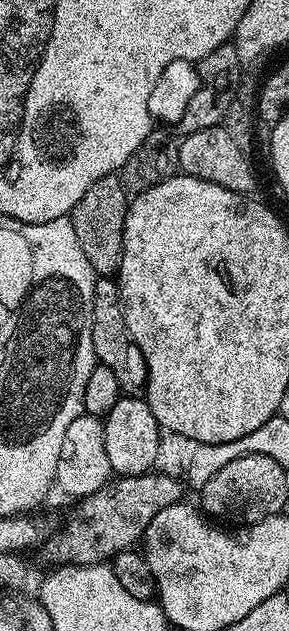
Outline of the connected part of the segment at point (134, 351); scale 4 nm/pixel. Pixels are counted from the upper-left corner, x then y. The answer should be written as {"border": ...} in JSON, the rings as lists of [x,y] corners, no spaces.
{"border":[[[99,277],[95,280],[91,336],[93,337],[93,353],[98,366],[109,369],[116,375],[120,392],[127,397],[142,396],[147,386],[145,353],[141,353],[139,346],[131,339],[125,321],[123,298],[119,292],[118,282],[114,278]]]}

